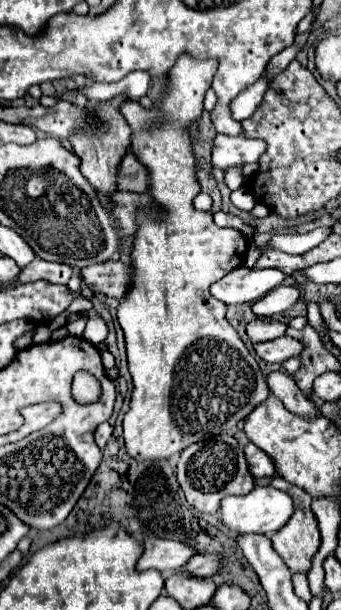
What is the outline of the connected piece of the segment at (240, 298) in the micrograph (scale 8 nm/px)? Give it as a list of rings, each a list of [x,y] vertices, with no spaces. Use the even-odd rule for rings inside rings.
[[[235,268],[221,280],[217,280],[211,286],[211,294],[225,302],[225,304],[243,304],[243,302],[257,302],[263,298],[267,292],[283,284],[289,276],[285,272],[273,270],[273,268]]]

